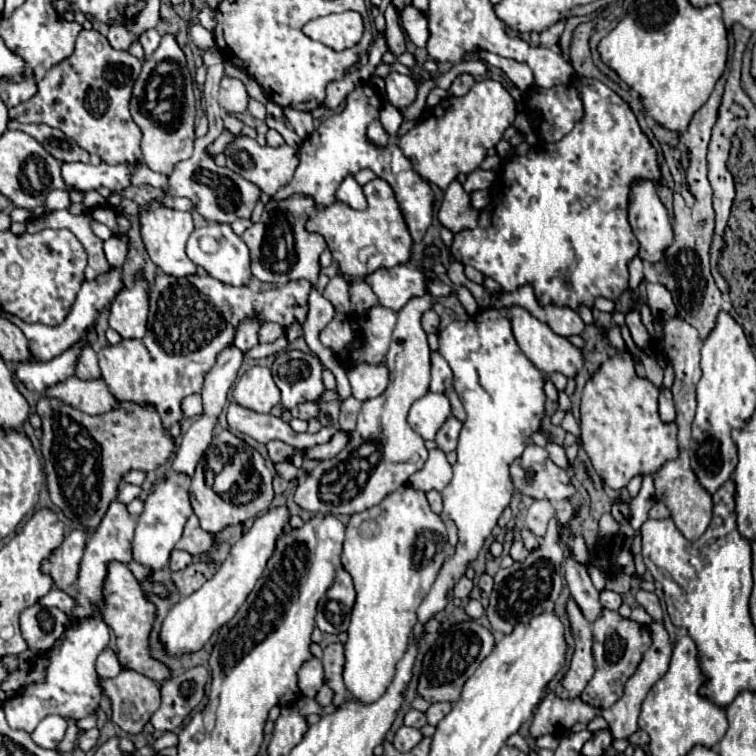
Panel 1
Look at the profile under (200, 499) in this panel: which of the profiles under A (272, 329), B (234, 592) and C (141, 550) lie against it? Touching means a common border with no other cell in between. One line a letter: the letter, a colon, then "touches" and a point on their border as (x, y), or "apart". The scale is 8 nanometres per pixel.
A: apart
B: touches (260, 513)
C: touches (189, 496)

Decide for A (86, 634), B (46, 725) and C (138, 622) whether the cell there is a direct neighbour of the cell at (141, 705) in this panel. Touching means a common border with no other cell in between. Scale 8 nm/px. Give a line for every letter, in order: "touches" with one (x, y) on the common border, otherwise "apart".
A: touches (100, 686)
B: apart
C: touches (142, 674)

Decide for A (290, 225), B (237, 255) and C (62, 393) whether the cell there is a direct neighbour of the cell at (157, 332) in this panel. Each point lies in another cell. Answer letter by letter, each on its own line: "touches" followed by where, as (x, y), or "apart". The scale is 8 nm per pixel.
A: touches (294, 279)
B: touches (226, 284)
C: touches (109, 390)

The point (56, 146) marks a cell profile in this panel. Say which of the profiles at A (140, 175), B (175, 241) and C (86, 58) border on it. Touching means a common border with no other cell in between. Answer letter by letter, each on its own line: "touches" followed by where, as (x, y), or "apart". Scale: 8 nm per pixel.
A: apart
B: apart
C: touches (63, 133)

